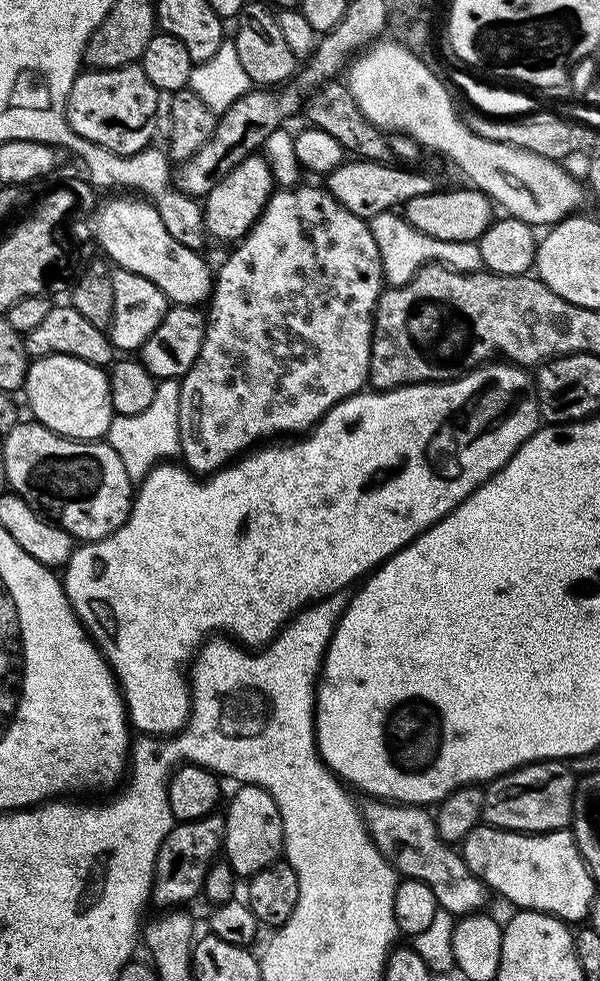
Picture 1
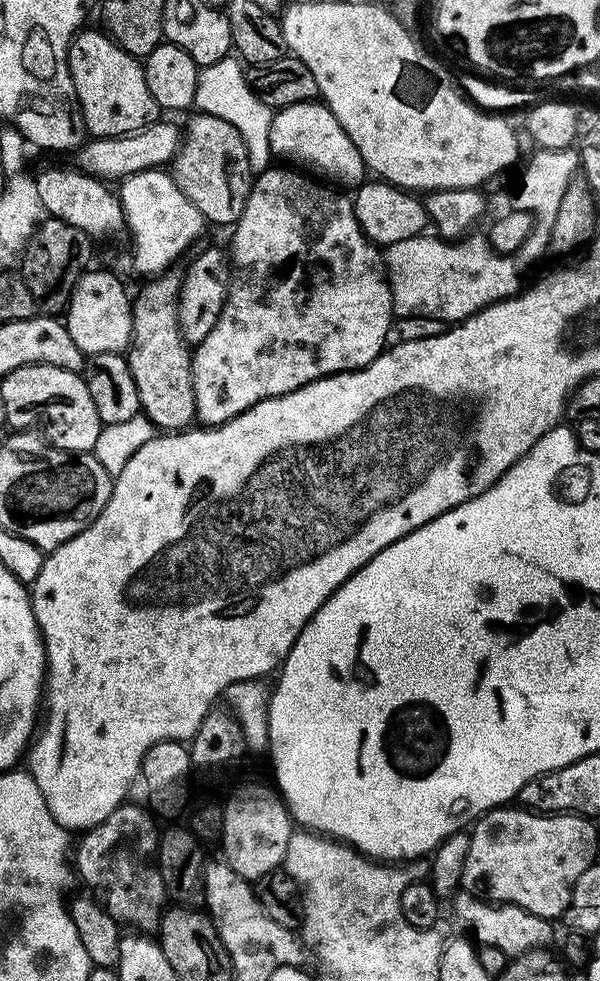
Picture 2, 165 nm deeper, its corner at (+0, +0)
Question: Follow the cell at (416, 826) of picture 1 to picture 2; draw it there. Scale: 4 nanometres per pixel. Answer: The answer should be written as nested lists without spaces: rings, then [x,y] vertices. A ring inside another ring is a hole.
[[[457,891],[451,897],[452,912],[456,920],[465,928],[467,935],[480,946],[498,946],[502,954],[515,958],[533,950],[544,950],[552,940],[553,921],[538,914],[530,914],[513,904],[497,904],[487,898],[481,898],[475,892]]]

